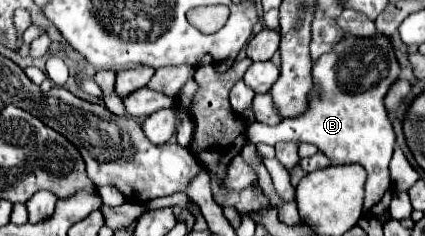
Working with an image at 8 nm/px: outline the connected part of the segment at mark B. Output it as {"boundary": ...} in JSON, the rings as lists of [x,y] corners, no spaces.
{"boundary":[[[375,33],[373,37],[345,35],[333,45],[333,51],[321,55],[313,63],[313,91],[309,107],[297,117],[283,119],[279,125],[253,123],[247,127],[251,143],[311,143],[329,155],[333,165],[359,163],[367,171],[365,185],[365,215],[389,219],[389,203],[393,185],[389,177],[389,161],[395,149],[395,131],[385,111],[385,95],[399,79],[401,67],[395,57],[393,43],[387,35]]]}

